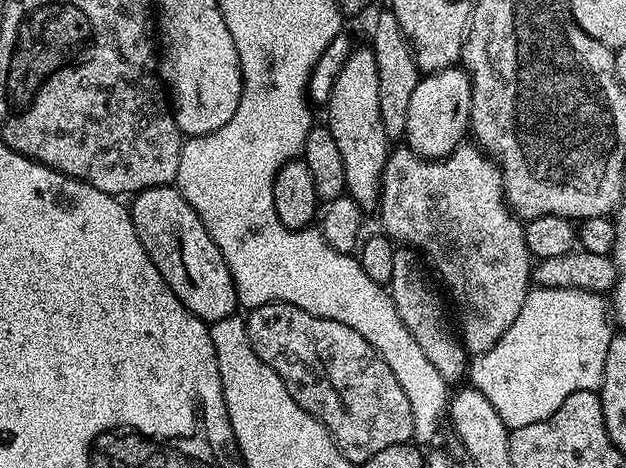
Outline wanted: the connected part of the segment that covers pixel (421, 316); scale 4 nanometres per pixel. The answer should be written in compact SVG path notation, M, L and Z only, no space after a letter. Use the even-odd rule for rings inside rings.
M398 247L393 258L393 274L388 286L389 296L395 305L398 316L408 327L408 331L418 341L425 356L441 377L448 383L465 376L468 366L468 352L461 338L446 327L444 311L439 299L430 291L421 271L421 260L410 247Z

